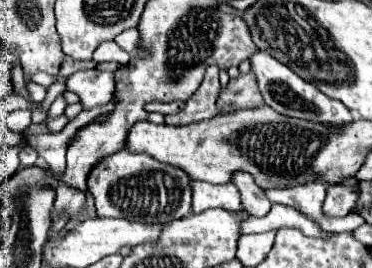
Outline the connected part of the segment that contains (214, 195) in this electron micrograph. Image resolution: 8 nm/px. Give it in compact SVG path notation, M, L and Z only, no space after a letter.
M191 181L191 193L193 193L193 211L201 213L211 207L221 207L221 209L243 209L239 203L239 191L231 183L225 185L213 185L205 181Z

